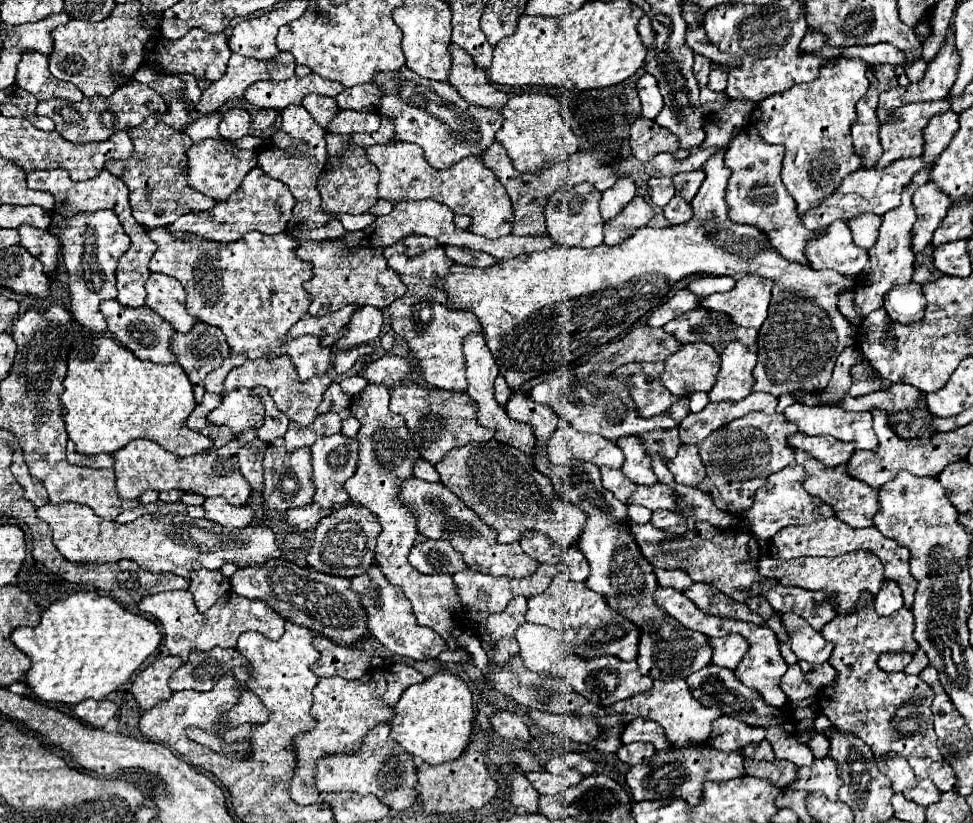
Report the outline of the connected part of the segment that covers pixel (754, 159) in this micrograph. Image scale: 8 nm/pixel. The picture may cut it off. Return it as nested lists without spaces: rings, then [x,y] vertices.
[[[753,126],[743,128],[731,142],[727,154],[725,154],[725,164],[731,168],[731,178],[729,178],[729,188],[725,194],[725,200],[729,204],[729,218],[741,224],[751,224],[757,228],[763,228],[781,256],[785,256],[791,262],[807,264],[805,258],[805,246],[811,236],[819,236],[817,232],[811,232],[803,226],[799,214],[795,212],[795,200],[787,192],[787,188],[781,182],[781,162],[785,156],[783,146],[767,144],[761,136],[759,130]]]

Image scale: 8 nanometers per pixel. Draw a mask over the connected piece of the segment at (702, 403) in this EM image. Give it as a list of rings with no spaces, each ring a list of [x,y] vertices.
[[[697,392],[689,398],[689,408],[691,412],[701,412],[709,404],[709,396],[705,392]]]

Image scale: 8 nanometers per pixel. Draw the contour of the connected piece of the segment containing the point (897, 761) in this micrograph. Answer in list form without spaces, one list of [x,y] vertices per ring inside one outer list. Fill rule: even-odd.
[[[885,756],[877,760],[883,774],[893,782],[893,792],[903,792],[905,788],[917,786],[915,774],[911,772],[911,766],[907,764],[907,758],[903,756]]]

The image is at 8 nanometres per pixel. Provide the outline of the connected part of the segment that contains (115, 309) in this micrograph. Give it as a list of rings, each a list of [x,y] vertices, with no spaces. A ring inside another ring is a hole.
[[[105,300],[103,304],[99,304],[99,310],[105,316],[107,330],[113,334],[113,338],[119,340],[123,346],[127,346],[139,360],[149,360],[155,364],[173,364],[177,360],[177,356],[169,348],[175,328],[167,320],[159,318],[159,314],[153,312],[151,308],[147,306],[127,308],[117,300]]]

